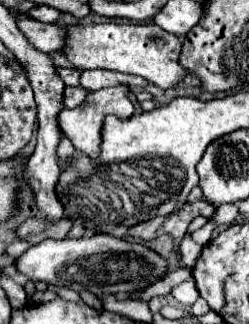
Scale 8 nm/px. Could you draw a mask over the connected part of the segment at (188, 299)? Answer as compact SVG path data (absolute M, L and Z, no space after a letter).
M185 281L185 283L177 285L177 287L173 287L171 293L173 293L173 297L175 297L181 305L187 305L187 307L191 307L191 305L199 299L199 293L197 293L193 281Z

